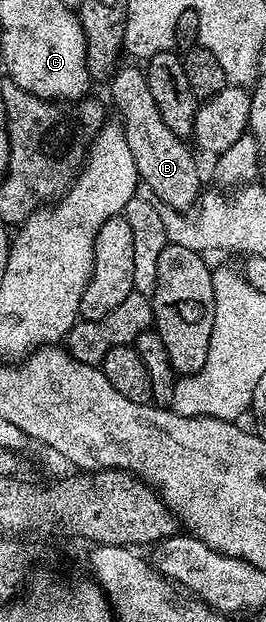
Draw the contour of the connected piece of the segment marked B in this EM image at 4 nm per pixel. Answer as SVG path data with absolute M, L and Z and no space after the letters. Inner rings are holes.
M124 65L112 76L110 86L112 99L120 110L118 119L126 133L126 143L138 165L140 182L150 185L166 205L180 212L191 212L202 194L200 167L192 156L193 148L188 148L184 144L187 142L162 121L162 113L158 113L158 105L154 105L154 93L150 93L147 74L141 68L139 71L136 67Z

